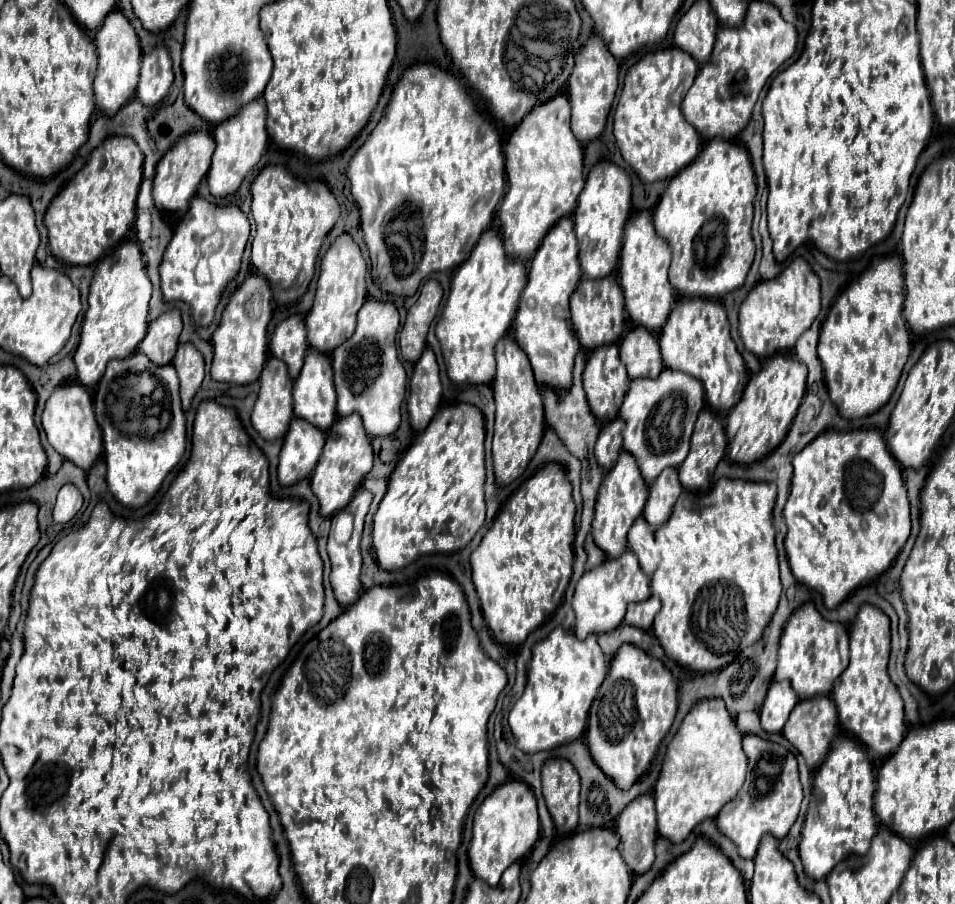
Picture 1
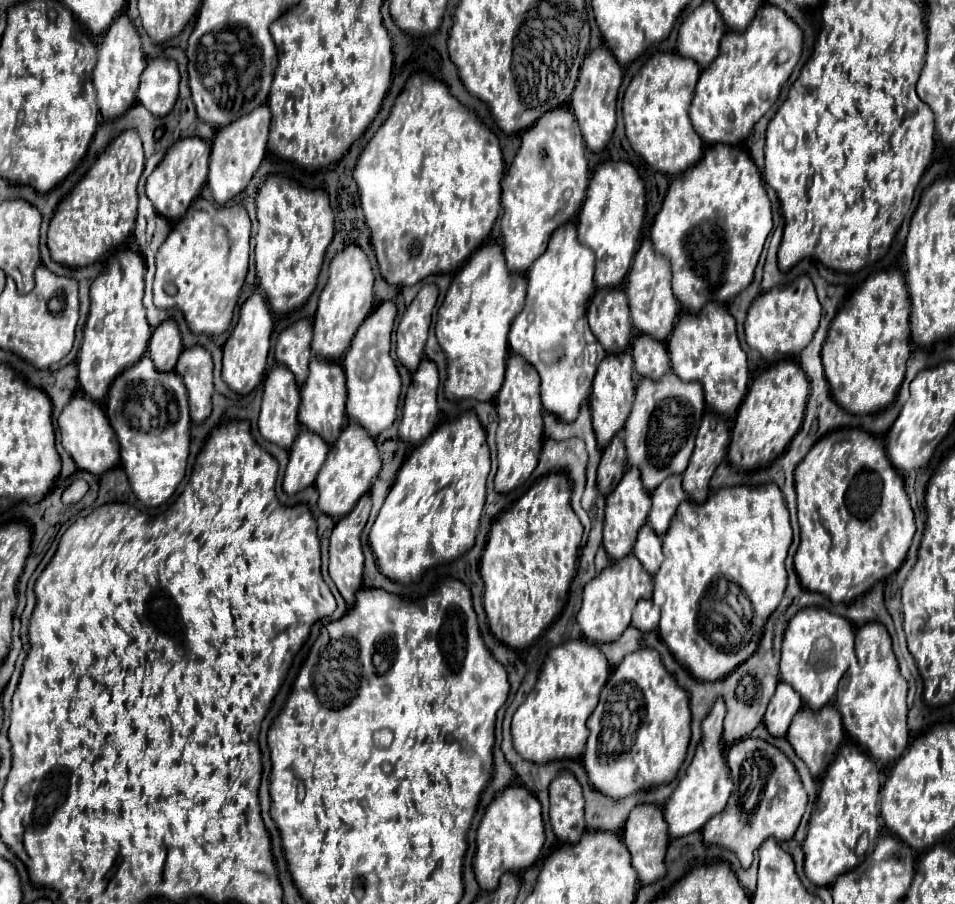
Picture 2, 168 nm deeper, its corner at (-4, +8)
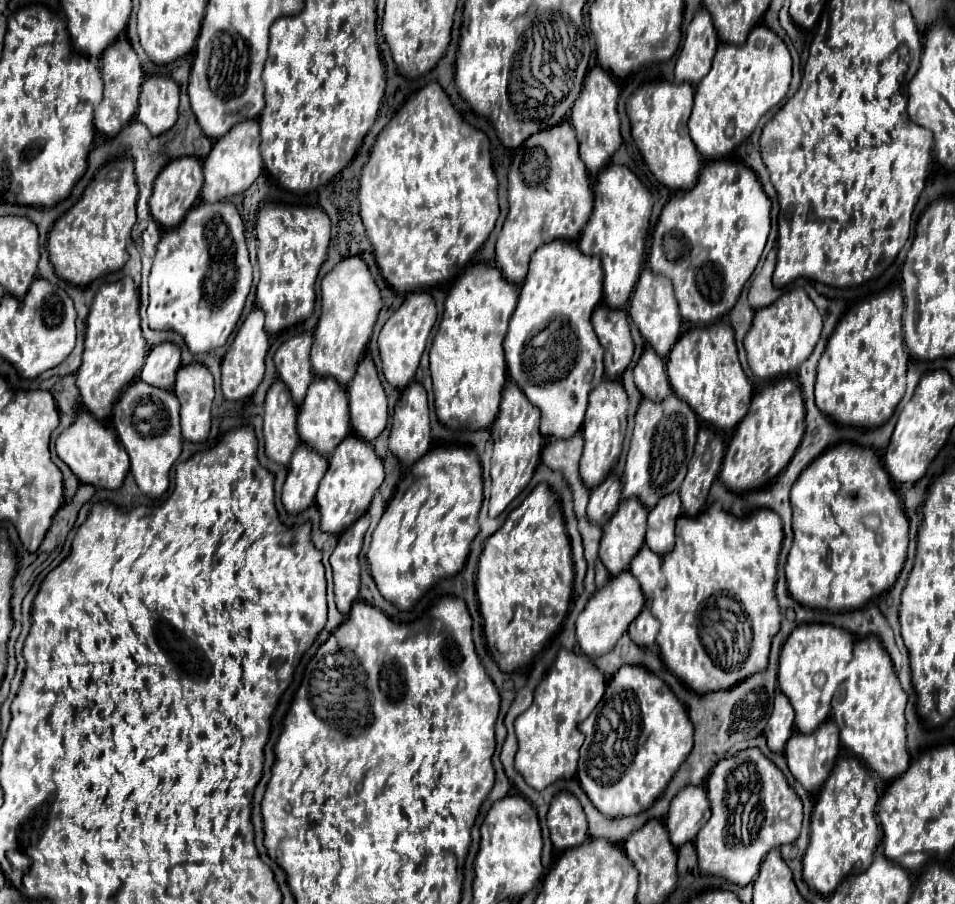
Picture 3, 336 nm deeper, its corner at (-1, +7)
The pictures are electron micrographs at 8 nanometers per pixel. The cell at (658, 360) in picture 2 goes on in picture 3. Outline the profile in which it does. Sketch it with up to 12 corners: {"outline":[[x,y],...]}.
{"outline":[[650,347],[634,367],[642,395],[662,401],[672,391],[664,359]]}

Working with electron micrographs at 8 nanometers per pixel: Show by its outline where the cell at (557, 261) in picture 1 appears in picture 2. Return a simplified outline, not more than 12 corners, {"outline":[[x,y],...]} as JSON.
{"outline":[[563,224],[527,272],[511,352],[567,422],[607,354],[587,324],[595,254]]}

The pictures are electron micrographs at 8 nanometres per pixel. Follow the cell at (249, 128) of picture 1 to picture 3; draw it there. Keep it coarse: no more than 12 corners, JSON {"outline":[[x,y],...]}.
{"outline":[[236,123],[204,159],[202,201],[262,173],[260,123]]}

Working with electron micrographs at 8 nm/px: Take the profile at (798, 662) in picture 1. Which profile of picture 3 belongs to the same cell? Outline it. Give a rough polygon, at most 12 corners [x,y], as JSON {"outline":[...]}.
{"outline":[[798,625],[780,651],[778,685],[812,733],[846,679],[854,635]]}

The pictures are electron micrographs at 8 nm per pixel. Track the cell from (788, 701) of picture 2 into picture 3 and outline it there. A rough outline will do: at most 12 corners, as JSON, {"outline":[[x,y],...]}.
{"outline":[[780,691],[764,729],[768,747],[782,753],[794,733],[794,709]]}

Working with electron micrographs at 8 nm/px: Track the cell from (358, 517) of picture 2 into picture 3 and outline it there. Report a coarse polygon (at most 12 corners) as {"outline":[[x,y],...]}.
{"outline":[[364,513],[338,537],[330,557],[336,607],[350,613],[360,589]]}

